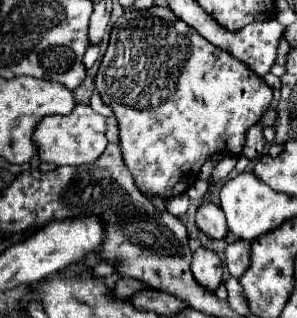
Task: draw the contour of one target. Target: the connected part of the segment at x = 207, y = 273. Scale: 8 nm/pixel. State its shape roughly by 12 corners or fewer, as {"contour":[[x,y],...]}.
{"contour":[[211,249],[193,253],[191,273],[215,291],[223,281],[221,259]]}

